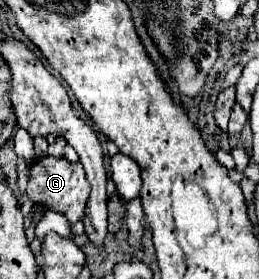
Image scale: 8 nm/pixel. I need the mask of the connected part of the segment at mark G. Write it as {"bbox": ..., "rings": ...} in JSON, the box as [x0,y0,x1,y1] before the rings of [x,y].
{"bbox":[27,156,91,224],"rings":[[[55,156],[39,158],[39,164],[35,164],[35,170],[31,172],[31,180],[27,188],[27,196],[33,202],[43,202],[49,210],[65,214],[71,224],[77,220],[83,220],[89,194],[91,194],[91,186],[87,182],[83,166],[79,162],[73,164],[73,162],[67,162],[65,158],[55,158]]]}

